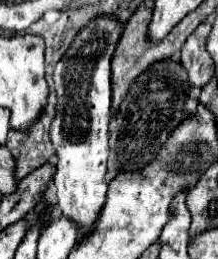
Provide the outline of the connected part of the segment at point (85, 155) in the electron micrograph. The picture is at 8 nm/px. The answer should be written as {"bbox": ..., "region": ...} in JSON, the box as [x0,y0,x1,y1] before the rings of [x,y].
{"bbox":[51,19,123,235],"region":[[[95,19],[81,31],[61,61],[55,65],[55,89],[59,109],[51,125],[51,141],[57,151],[57,205],[63,217],[73,221],[83,235],[91,233],[107,201],[107,157],[111,119],[111,75],[109,61],[123,27],[111,19]]]}

